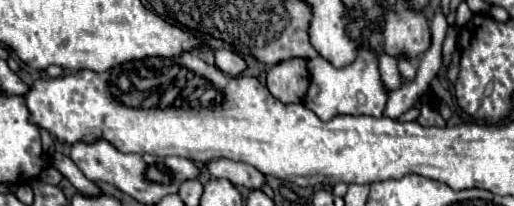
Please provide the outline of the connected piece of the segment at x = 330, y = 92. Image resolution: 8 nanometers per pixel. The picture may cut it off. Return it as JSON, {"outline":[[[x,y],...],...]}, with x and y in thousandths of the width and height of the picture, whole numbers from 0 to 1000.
{"outline":[[[696,228],[696,277],[685,296],[685,316],[673,316],[665,335],[650,325],[630,277],[615,277],[599,296],[599,345],[607,364],[603,432],[591,471],[591,510],[607,529],[623,578],[638,587],[654,558],[724,558],[739,568],[747,549],[755,442],[743,413],[739,345],[735,345],[735,267],[716,228]]]}

